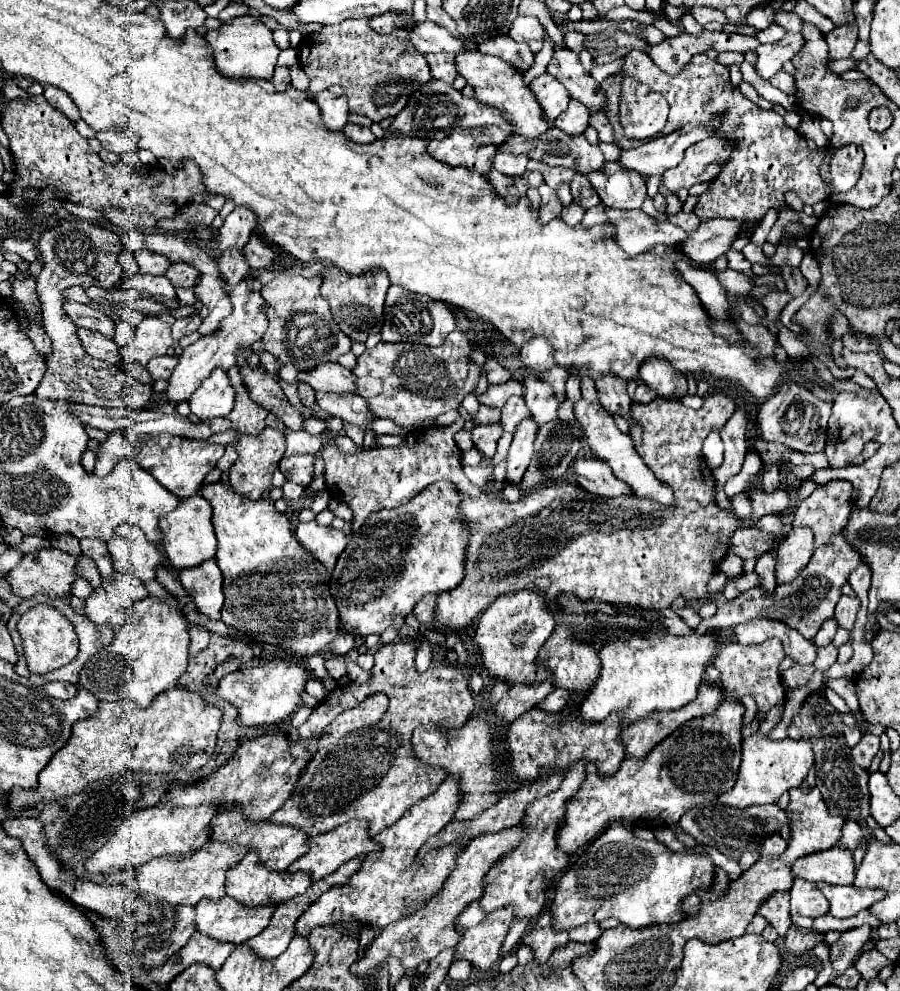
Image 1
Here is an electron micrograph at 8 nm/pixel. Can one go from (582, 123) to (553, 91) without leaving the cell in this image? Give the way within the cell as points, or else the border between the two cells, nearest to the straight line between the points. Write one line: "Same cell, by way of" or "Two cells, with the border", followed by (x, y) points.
Two cells, with the border (553, 124), (555, 122), (555, 119), (559, 115), (561, 115), (561, 113), (564, 113), (568, 109), (568, 104), (571, 102), (572, 98)

